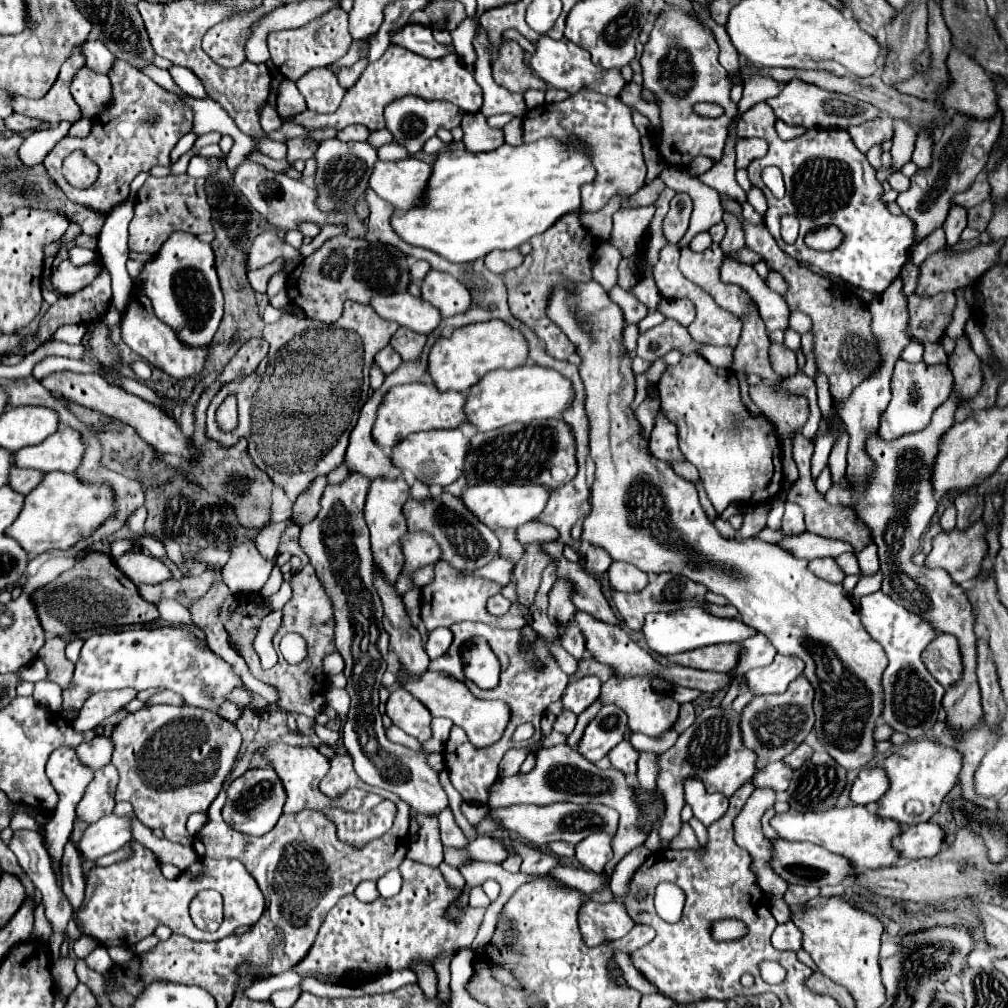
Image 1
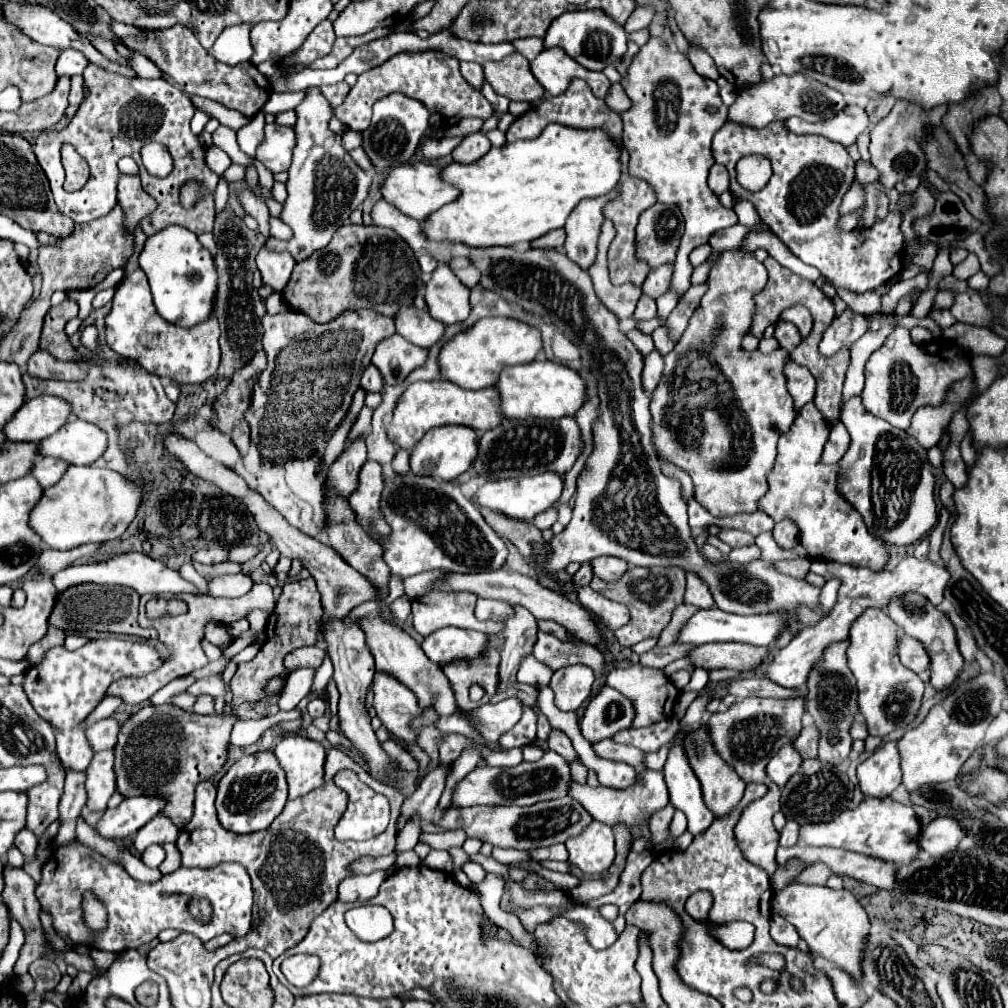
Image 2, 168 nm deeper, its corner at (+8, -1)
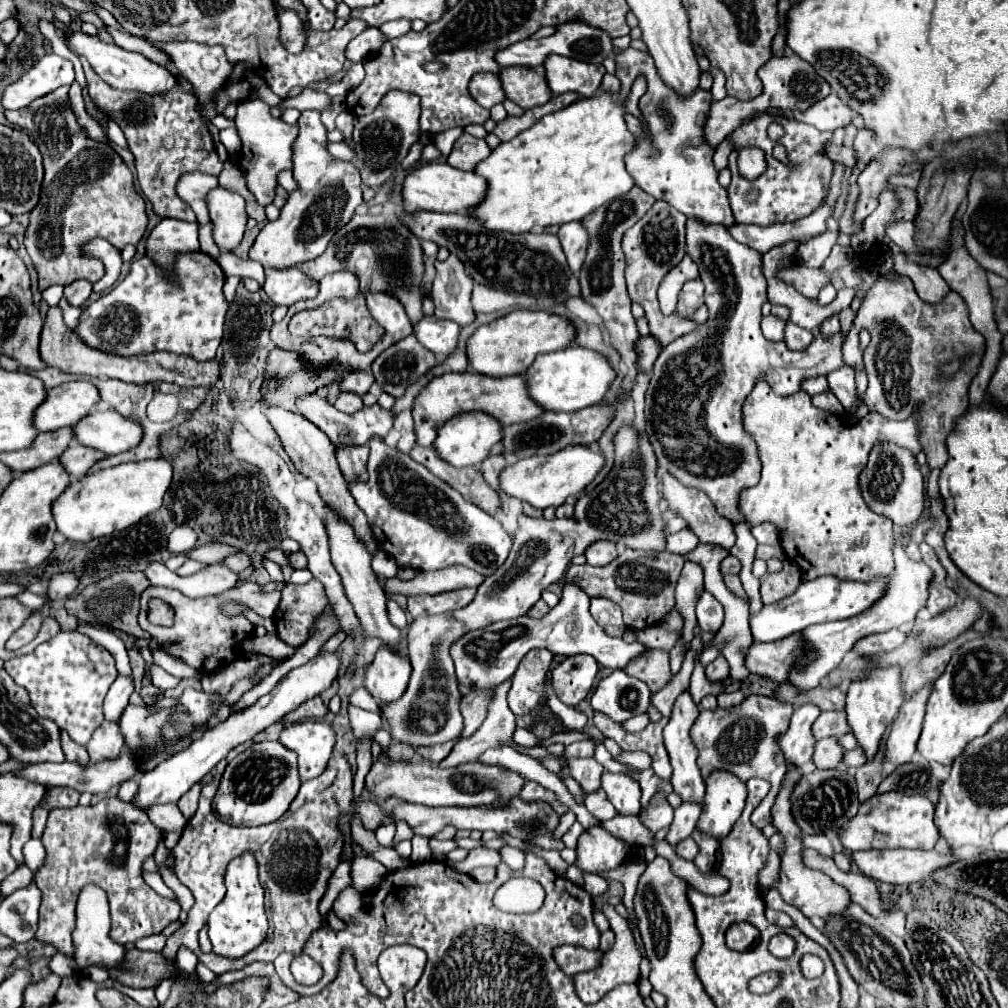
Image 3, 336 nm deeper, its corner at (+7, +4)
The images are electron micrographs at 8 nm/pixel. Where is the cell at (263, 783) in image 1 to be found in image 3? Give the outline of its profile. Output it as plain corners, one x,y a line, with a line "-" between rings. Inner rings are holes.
260,741
234,757
222,775
218,793
214,797
214,813
228,825
266,825
280,819
300,787
296,753
286,749
280,741

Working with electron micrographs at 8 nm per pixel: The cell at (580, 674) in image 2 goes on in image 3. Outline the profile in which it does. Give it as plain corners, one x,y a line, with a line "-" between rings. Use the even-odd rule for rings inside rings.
572,655
560,663
554,673
554,691
564,705
576,707
592,689
598,673
598,663
590,655

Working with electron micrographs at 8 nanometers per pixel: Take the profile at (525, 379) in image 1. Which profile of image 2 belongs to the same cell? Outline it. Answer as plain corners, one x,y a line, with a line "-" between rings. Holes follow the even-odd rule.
533,360
521,366
509,366
495,384
501,394
501,408
507,418
563,418
575,416
587,402
587,382
583,376
555,360

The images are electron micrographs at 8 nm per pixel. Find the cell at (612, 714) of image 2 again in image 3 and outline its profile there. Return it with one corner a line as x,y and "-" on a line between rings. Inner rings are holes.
614,671
598,683
590,705
594,711
622,723
634,715
646,713
650,705
650,691
642,681
628,677
624,671

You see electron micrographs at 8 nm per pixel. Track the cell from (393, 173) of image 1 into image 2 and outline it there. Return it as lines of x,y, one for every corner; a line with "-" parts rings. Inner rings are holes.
409,162
407,166
393,168
383,184
383,198
391,202
401,214
415,218
417,222
425,222
435,210
457,200
459,194
461,192
453,184
441,180
441,168
427,162

